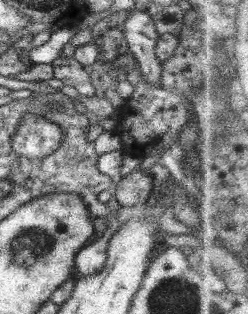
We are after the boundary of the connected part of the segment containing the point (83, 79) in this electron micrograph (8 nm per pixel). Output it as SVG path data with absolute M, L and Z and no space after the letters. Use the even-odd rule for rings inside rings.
M68 56L59 57L52 63L54 78L58 78L64 85L73 86L81 96L92 97L95 95L95 87L89 79L89 74L83 69L83 65Z

